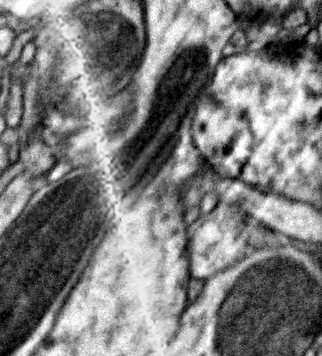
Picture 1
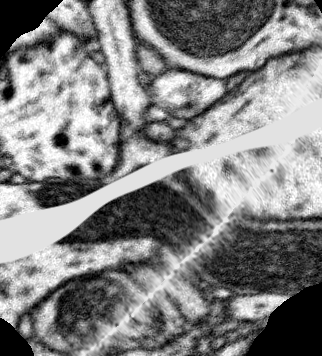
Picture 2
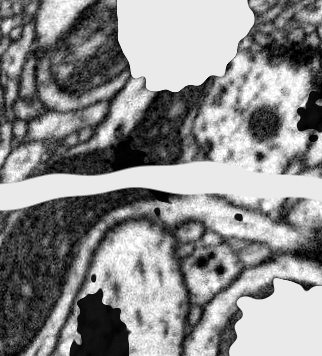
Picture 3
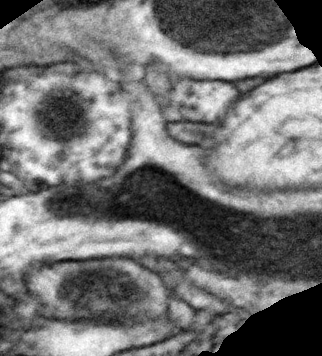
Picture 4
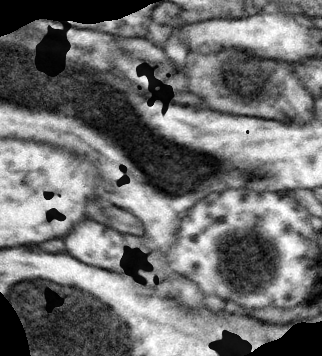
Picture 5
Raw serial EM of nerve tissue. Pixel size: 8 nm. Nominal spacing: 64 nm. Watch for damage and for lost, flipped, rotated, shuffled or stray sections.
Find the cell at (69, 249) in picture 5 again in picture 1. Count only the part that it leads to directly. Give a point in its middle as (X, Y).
(219, 240)

